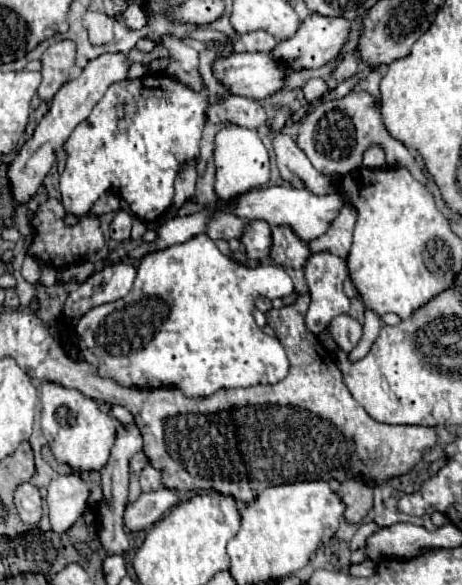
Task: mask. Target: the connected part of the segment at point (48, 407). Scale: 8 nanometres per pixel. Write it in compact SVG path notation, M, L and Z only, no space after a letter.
M41 383L41 431L49 441L57 461L71 465L77 471L99 471L107 459L115 437L115 419L99 409L99 403L85 397L77 389L67 389L59 383Z

